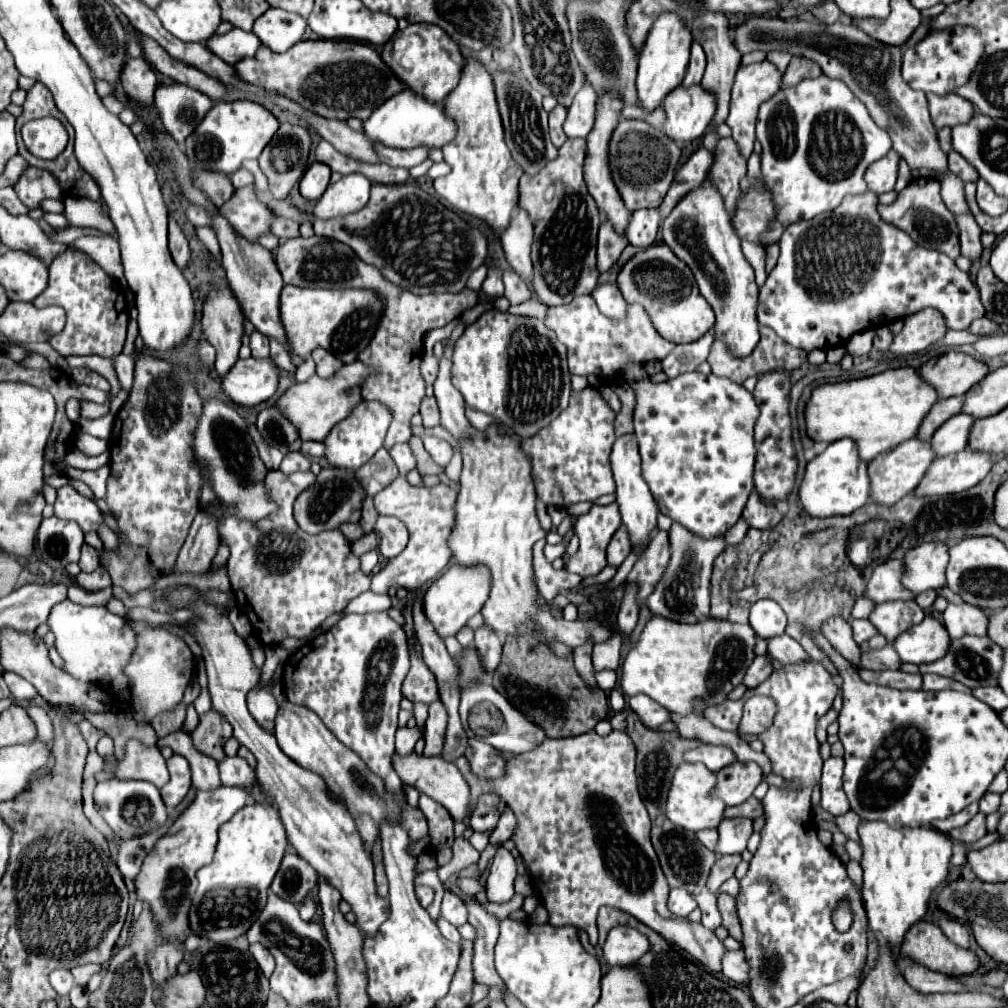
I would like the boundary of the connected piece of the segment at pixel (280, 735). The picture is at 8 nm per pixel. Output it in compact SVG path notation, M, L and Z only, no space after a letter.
M284 698L278 704L274 736L278 740L280 750L288 754L288 758L320 774L322 778L336 778L336 782L340 782L340 794L348 798L348 806L352 806L352 810L368 810L380 822L386 806L384 786L380 786L380 780L368 770L368 766L364 766L364 762L356 754L352 754L352 750L348 750L338 738L330 734L324 722L310 708L292 704Z

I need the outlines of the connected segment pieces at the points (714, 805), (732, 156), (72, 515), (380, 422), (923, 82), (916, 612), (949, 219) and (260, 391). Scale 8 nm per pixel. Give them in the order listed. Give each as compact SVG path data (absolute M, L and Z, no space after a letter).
M680 764L674 778L672 778L672 786L668 792L668 800L666 800L666 818L690 832L698 832L702 828L716 828L722 820L722 812L724 812L724 802L718 802L714 798L710 798L710 790L716 784L716 774L710 772L706 766L700 764Z
M720 138L716 144L716 166L712 166L712 178L716 178L716 186L720 186L720 194L724 194L726 210L732 212L736 198L740 196L736 178L744 178L746 174L746 158L740 154L734 138Z
M72 486L58 488L54 516L76 522L82 528L82 532L96 532L104 522L104 514L96 506L96 502L80 496Z
M376 400L360 402L360 406L356 406L356 410L352 410L352 414L344 422L338 422L332 428L332 434L328 434L328 438L324 440L326 460L332 466L346 468L346 470L362 468L382 448L390 422L392 422L392 410L388 406L384 406Z
M972 28L938 30L936 34L928 34L914 48L904 52L902 78L912 90L948 94L954 90L954 86L960 86L968 80L968 74L972 74L972 70L976 68L982 50L984 50L984 40Z
M892 600L878 604L868 620L876 626L880 634L888 638L888 642L892 642L896 634L908 630L908 626L912 624L922 622L922 618L924 612L914 600Z
M914 178L896 198L896 202L882 206L878 204L878 214L882 220L888 224L904 230L906 234L912 236L912 240L924 248L932 250L942 250L950 258L958 258L960 254L960 244L958 244L958 234L956 234L956 222L954 214L944 206L944 200L940 196L940 182L934 178Z
M246 358L238 360L236 366L224 376L224 392L240 406L256 406L270 400L280 382L280 368L274 360Z

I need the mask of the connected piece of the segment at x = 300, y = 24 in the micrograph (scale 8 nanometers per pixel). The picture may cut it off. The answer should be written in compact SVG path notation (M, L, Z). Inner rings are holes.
M270 8L254 22L254 34L274 52L286 52L296 42L302 40L306 30L306 20L296 14L286 14L286 10Z

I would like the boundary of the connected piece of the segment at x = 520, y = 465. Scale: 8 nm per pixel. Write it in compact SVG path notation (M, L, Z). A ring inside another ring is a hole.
M442 358L440 360L440 370L438 370L438 378L434 382L434 396L438 400L440 406L440 416L442 416L442 426L454 434L460 440L462 446L462 474L460 474L460 492L454 504L454 528L452 534L448 538L448 548L452 550L452 558L456 564L460 566L486 566L492 574L492 588L490 588L490 596L486 600L486 604L482 606L480 614L484 616L484 626L490 626L498 636L514 636L520 638L522 634L518 632L518 626L526 626L530 636L534 636L540 644L552 644L552 642L562 642L570 648L576 648L580 644L586 642L588 636L594 638L594 642L602 642L610 636L610 630L604 628L602 624L594 622L594 620L558 620L552 616L548 604L546 606L538 606L538 586L534 580L534 570L532 570L532 546L536 544L536 540L544 538L546 532L540 528L538 518L536 518L536 490L534 490L534 482L530 476L530 466L528 466L528 458L524 458L524 454L520 454L520 444L516 444L516 438L504 438L502 434L498 434L496 426L488 428L484 434L478 432L476 428L470 426L470 422L464 416L464 400L462 394L458 392L458 388L452 384L452 362ZM464 430L472 430L472 442L464 442L460 438L460 434L464 434Z

